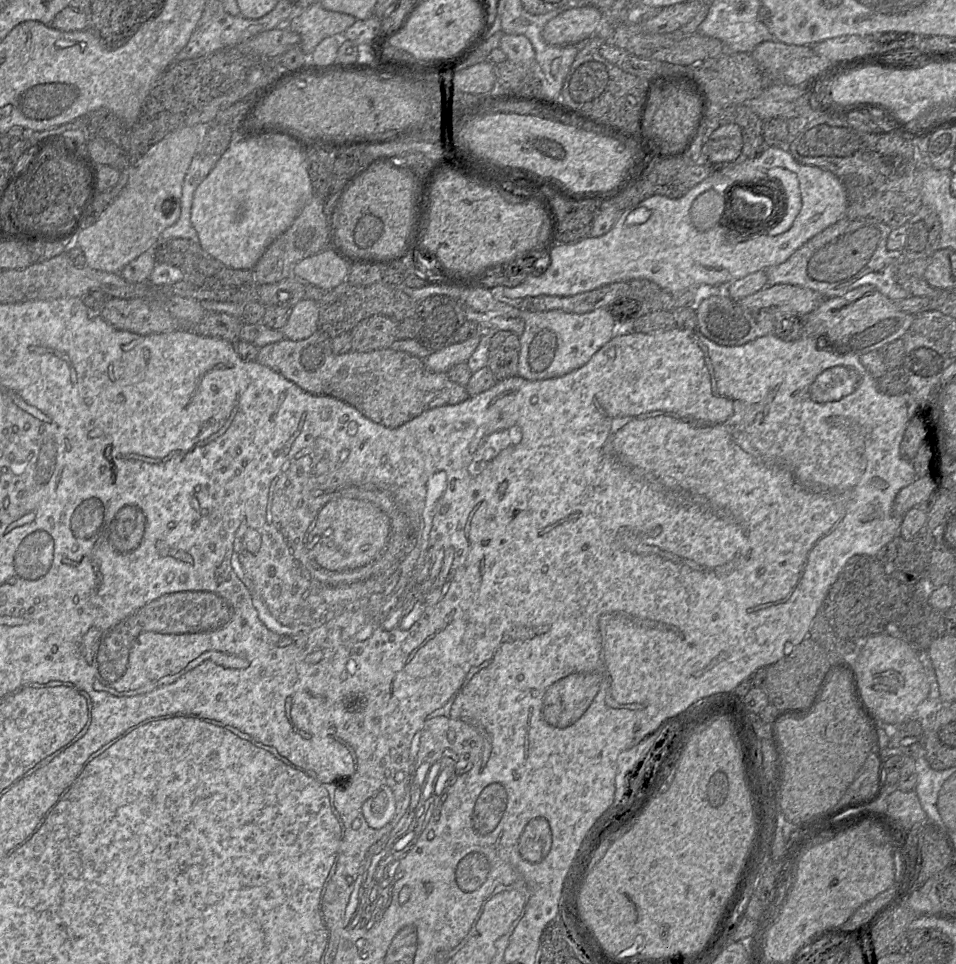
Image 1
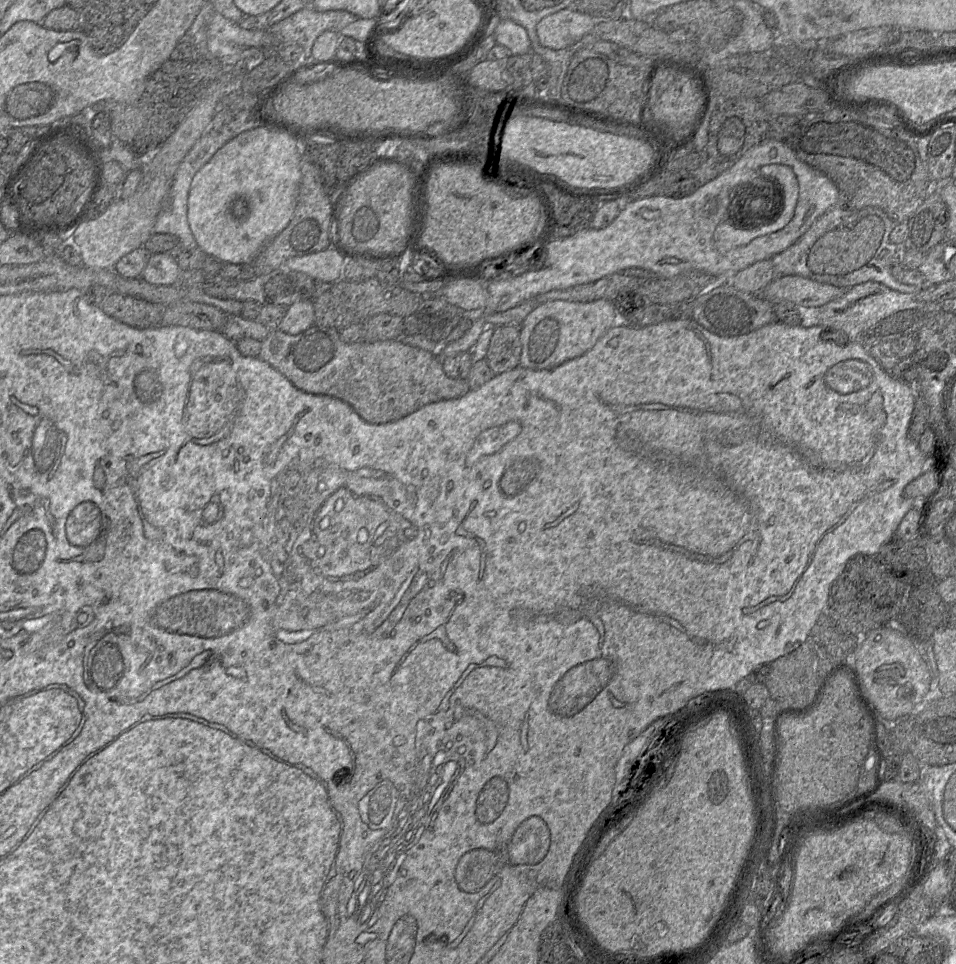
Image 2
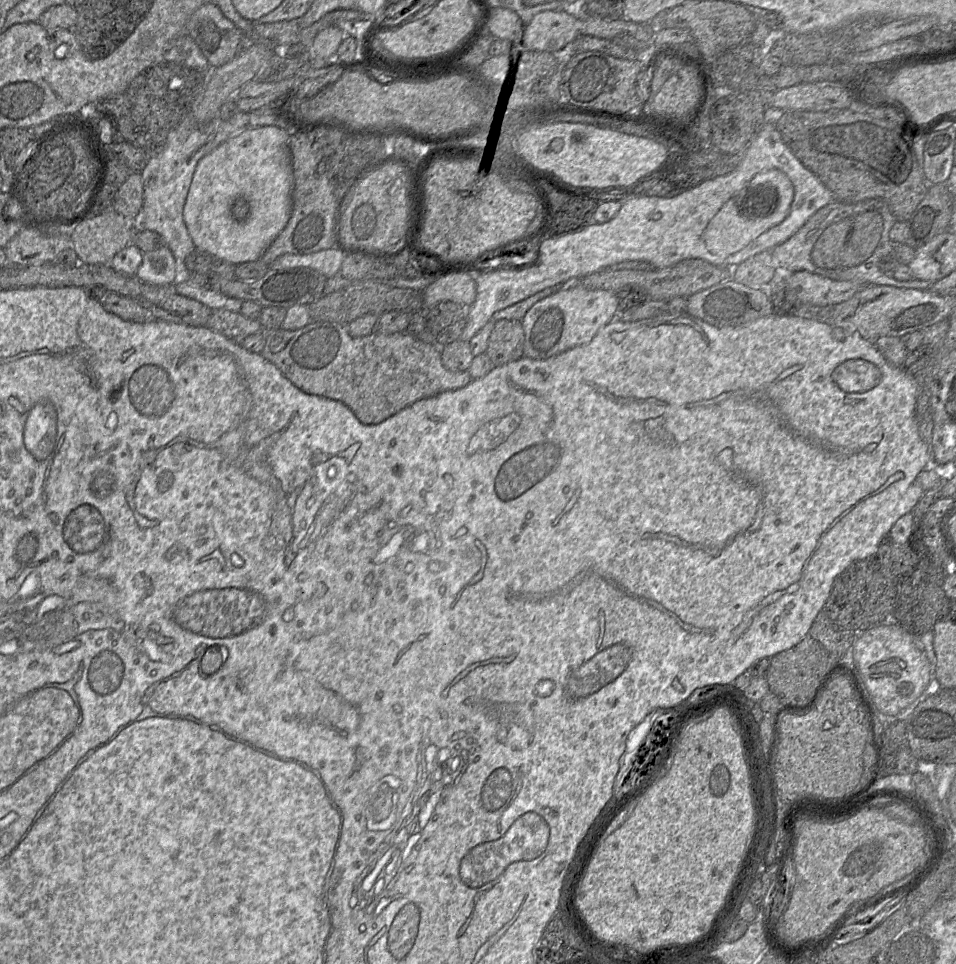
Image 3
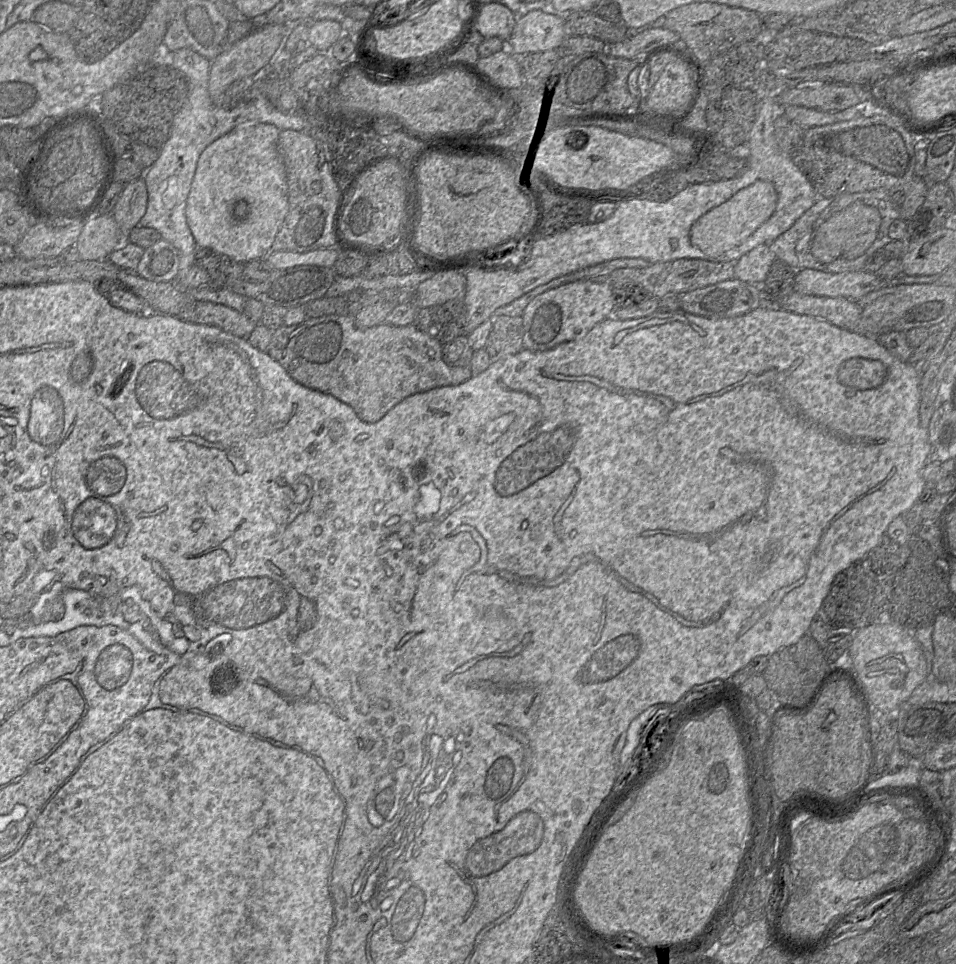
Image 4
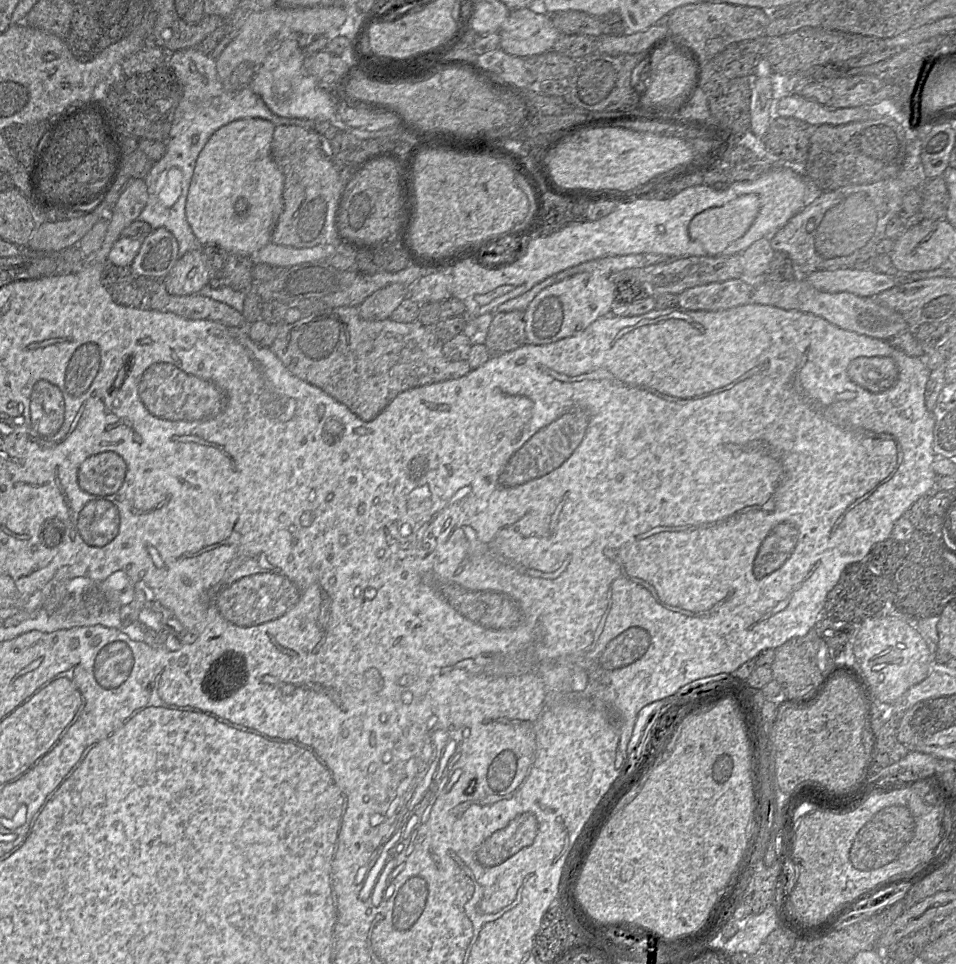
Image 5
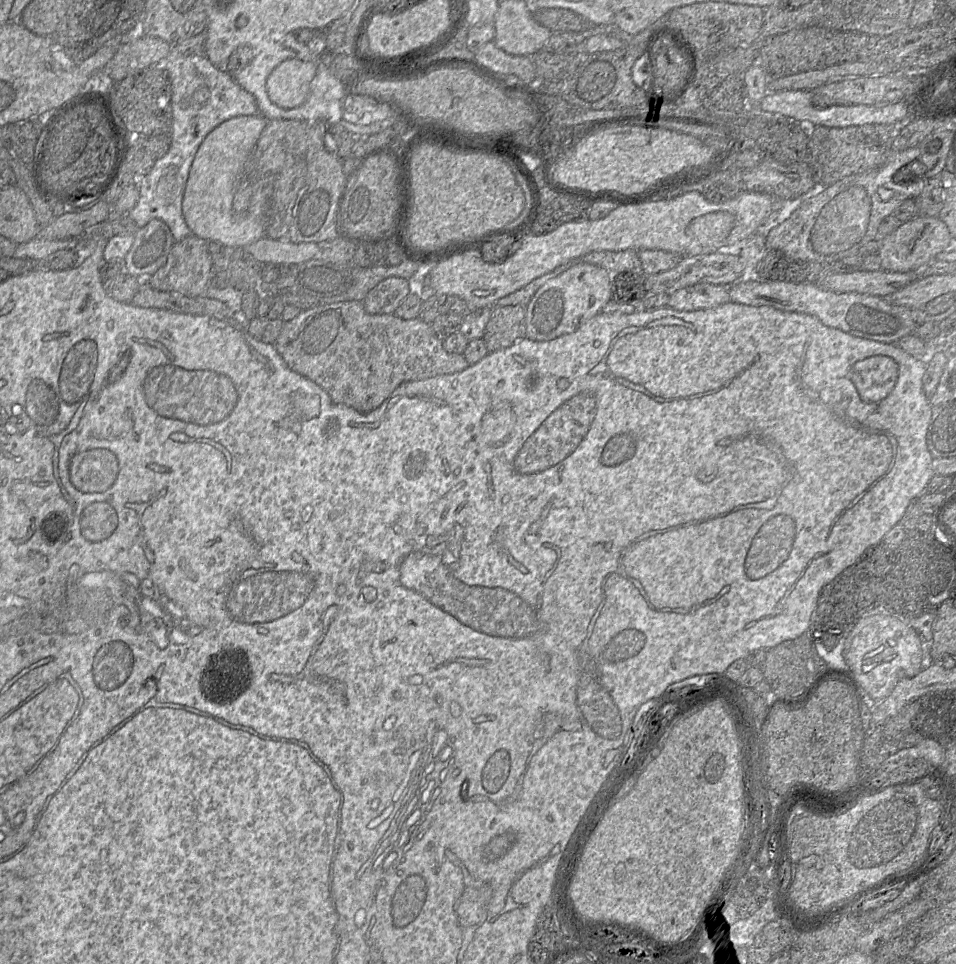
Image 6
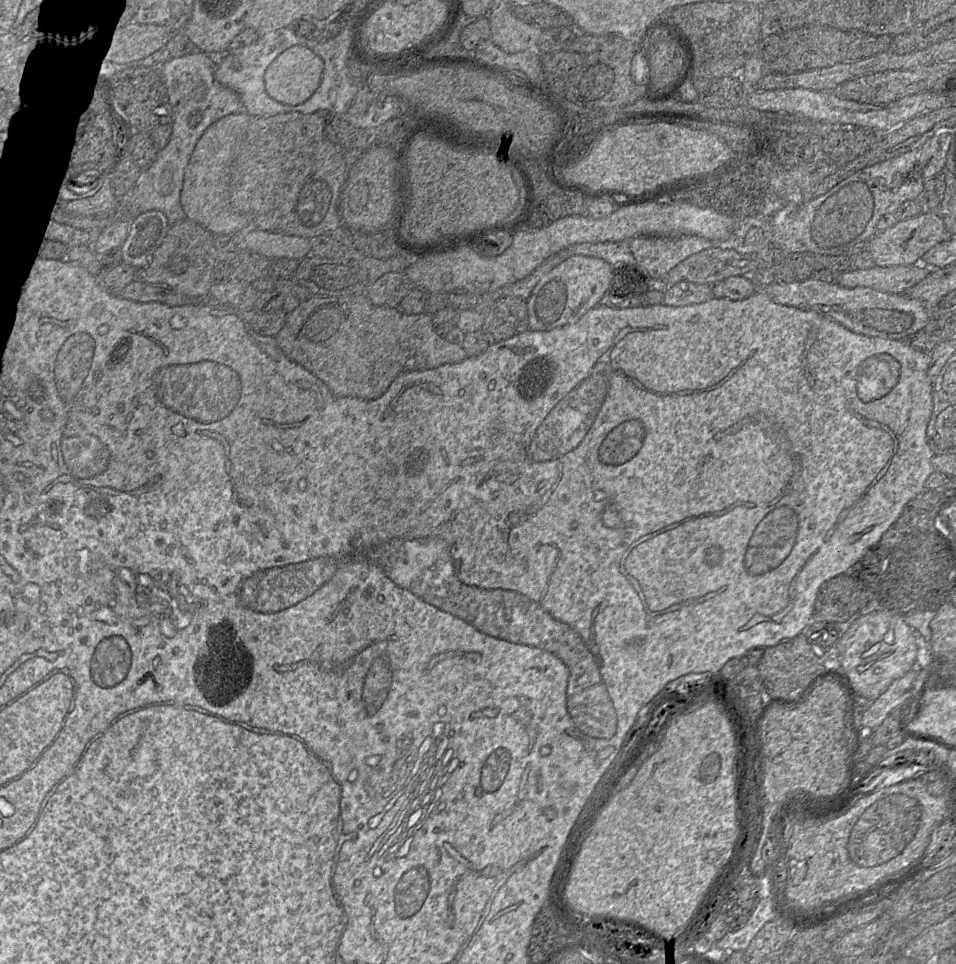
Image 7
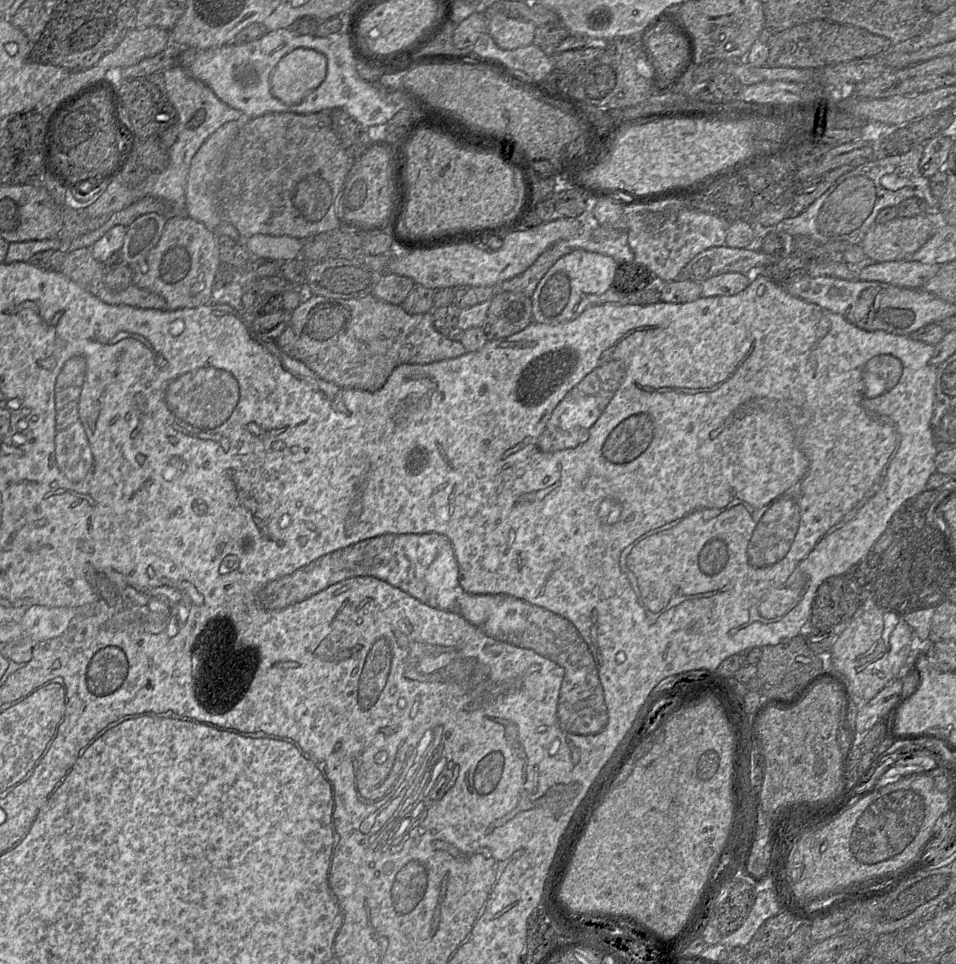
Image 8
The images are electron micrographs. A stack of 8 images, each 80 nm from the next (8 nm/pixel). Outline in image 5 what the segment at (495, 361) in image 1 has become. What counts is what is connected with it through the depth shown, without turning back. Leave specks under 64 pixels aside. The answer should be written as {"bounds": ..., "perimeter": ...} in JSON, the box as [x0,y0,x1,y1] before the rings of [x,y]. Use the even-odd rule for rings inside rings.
{"bounds":[484,311,525,357],"perimeter":[[[524,311],[495,313],[484,343],[490,357],[500,356],[525,344],[525,327]]]}

